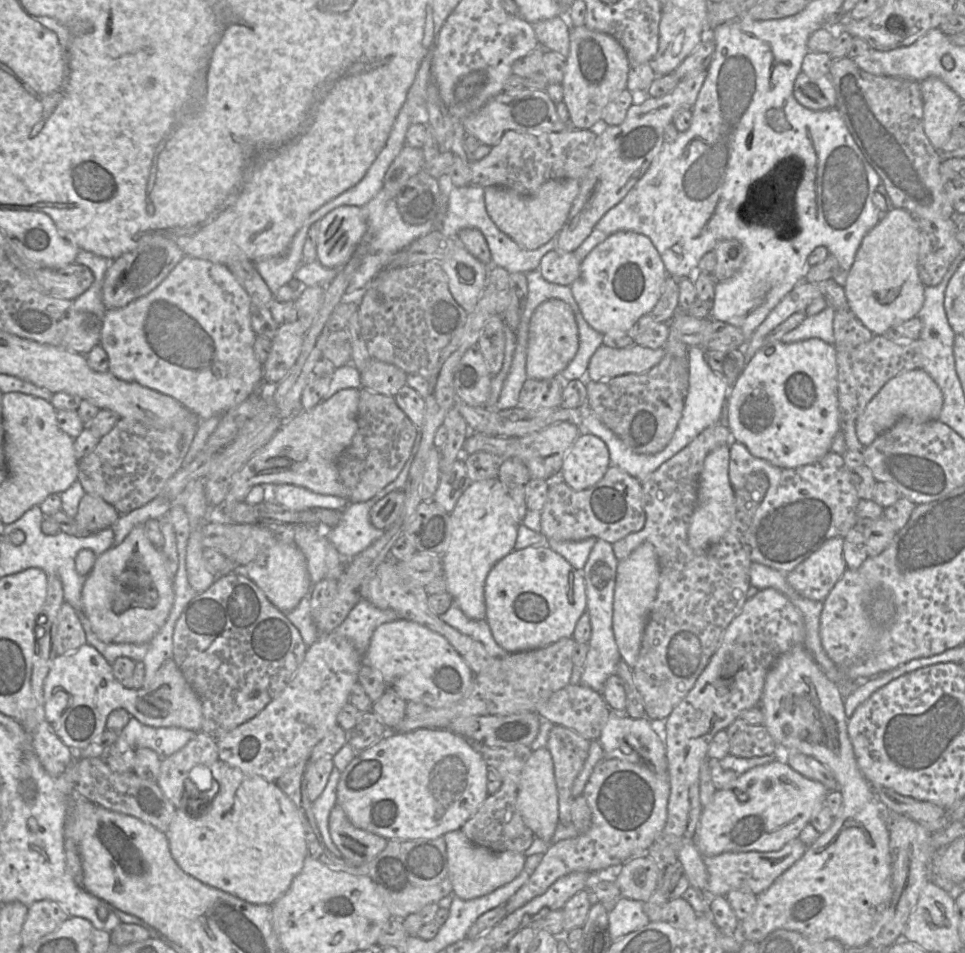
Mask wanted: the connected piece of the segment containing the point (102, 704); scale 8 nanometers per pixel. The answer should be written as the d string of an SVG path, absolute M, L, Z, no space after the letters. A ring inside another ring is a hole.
M89 644L66 654L56 655L44 682L44 713L54 733L67 747L75 751L94 742L107 729L106 721L109 714L118 708L125 709L131 717L151 727L178 727L193 732L200 732L202 728L201 701L173 658L168 658L161 664L149 686L134 689L123 687L115 678L110 663Z

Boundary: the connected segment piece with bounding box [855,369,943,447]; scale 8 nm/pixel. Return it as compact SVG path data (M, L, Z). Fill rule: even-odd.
M923 369L903 372L890 379L857 417L855 421L857 438L866 447L901 418L920 423L938 420L942 405L943 394L927 372Z

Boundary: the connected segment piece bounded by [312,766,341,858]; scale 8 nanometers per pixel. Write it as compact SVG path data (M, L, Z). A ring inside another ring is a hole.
M334 766L322 794L312 802L312 810L323 841L329 851L337 858L340 850L334 844L329 831L329 816L332 808L337 804L337 785L341 772Z

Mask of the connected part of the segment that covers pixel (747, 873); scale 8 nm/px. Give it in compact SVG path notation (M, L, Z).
M798 837L777 851L724 852L715 856L703 857L708 874L707 894L726 896L731 890L740 890L758 895L768 889L782 873L798 861L804 855L807 847Z

